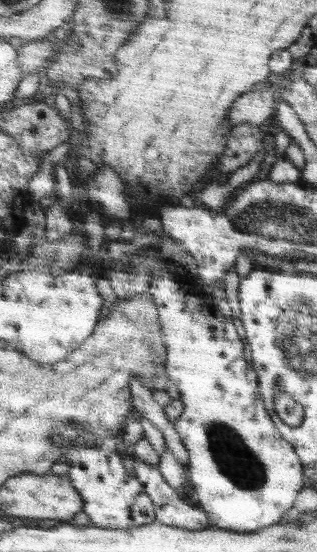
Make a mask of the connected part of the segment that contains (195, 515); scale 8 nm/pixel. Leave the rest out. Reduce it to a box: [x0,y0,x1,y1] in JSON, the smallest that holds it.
[134,460,209,530]

